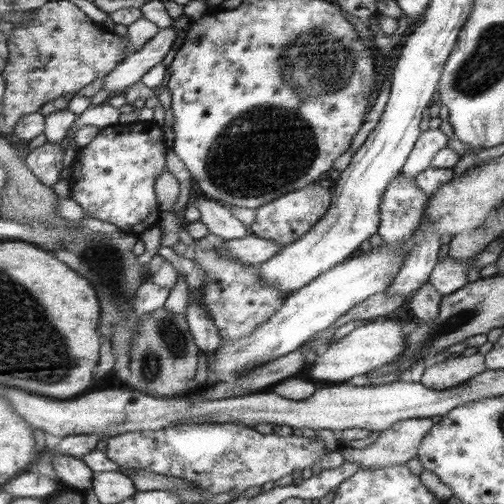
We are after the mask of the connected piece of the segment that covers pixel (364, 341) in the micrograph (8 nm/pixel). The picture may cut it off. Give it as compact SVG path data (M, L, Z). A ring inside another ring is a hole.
M398 319L369 320L351 331L336 343L327 344L305 369L310 380L323 380L332 384L346 383L354 376L362 376L380 370L397 360L407 348L407 329Z

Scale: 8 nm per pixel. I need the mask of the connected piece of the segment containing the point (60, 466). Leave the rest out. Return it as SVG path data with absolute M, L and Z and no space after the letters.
M59 454L52 464L57 476L64 484L87 491L95 488L95 470L81 458L69 454Z

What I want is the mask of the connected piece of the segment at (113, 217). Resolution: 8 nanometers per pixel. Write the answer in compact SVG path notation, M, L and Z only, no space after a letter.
M152 121L118 123L101 131L97 140L81 149L69 180L74 188L74 200L86 208L90 218L118 225L126 233L140 235L159 223L160 213L157 194L154 189L156 179L166 171L166 140L162 128Z

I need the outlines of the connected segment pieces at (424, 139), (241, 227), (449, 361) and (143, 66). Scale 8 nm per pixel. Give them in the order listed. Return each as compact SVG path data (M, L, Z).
M430 128L421 132L413 153L409 155L404 169L401 171L404 178L414 178L424 172L432 159L440 150L448 147L449 136L444 134L439 128Z
M202 197L191 199L190 205L200 210L200 222L204 222L210 233L224 240L236 240L250 234L249 227L237 220L229 206Z
M481 353L468 357L450 357L425 368L421 383L432 390L448 390L470 381L486 369L485 356Z
M173 24L168 28L159 29L158 34L146 42L146 44L128 55L120 65L114 69L105 79L102 89L109 90L111 96L118 96L125 93L136 82L140 82L141 78L163 58L172 48L175 40L175 31Z

